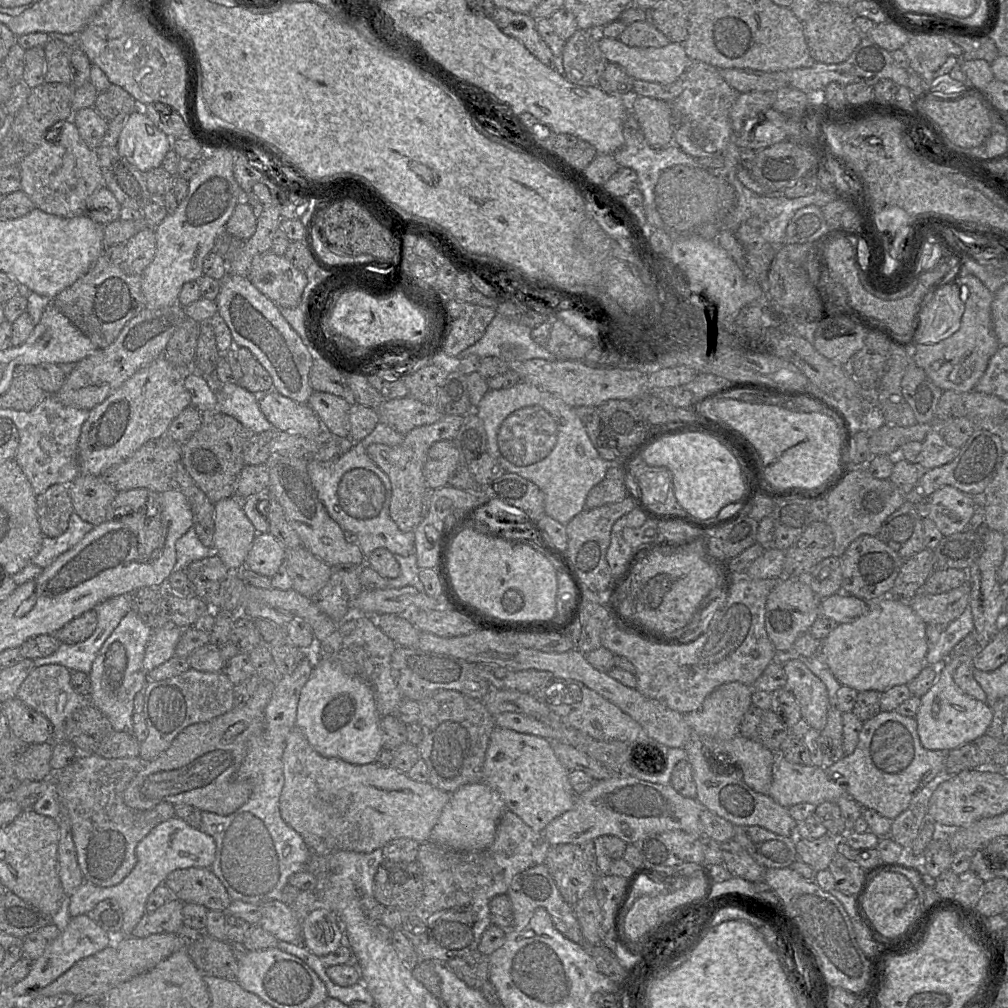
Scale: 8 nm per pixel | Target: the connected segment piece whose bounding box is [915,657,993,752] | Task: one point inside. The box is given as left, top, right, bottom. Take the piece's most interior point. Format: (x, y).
(948, 718)

